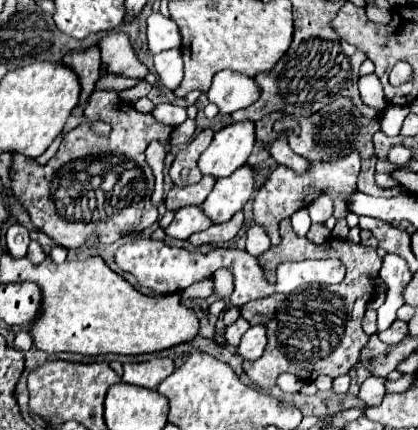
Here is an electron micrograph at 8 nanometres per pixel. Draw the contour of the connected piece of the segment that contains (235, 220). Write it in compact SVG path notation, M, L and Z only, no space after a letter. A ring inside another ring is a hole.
M238 211L230 221L220 223L220 225L212 225L206 231L198 231L194 235L190 235L190 243L192 245L202 245L202 243L226 243L232 237L236 237L236 233L240 231L244 221L244 213Z

